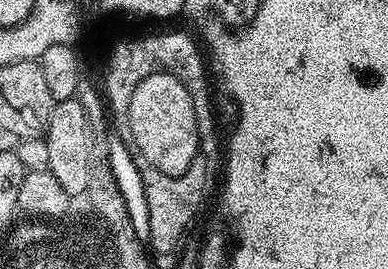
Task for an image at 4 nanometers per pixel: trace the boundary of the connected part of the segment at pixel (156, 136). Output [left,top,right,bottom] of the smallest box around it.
[124,72,200,176]

